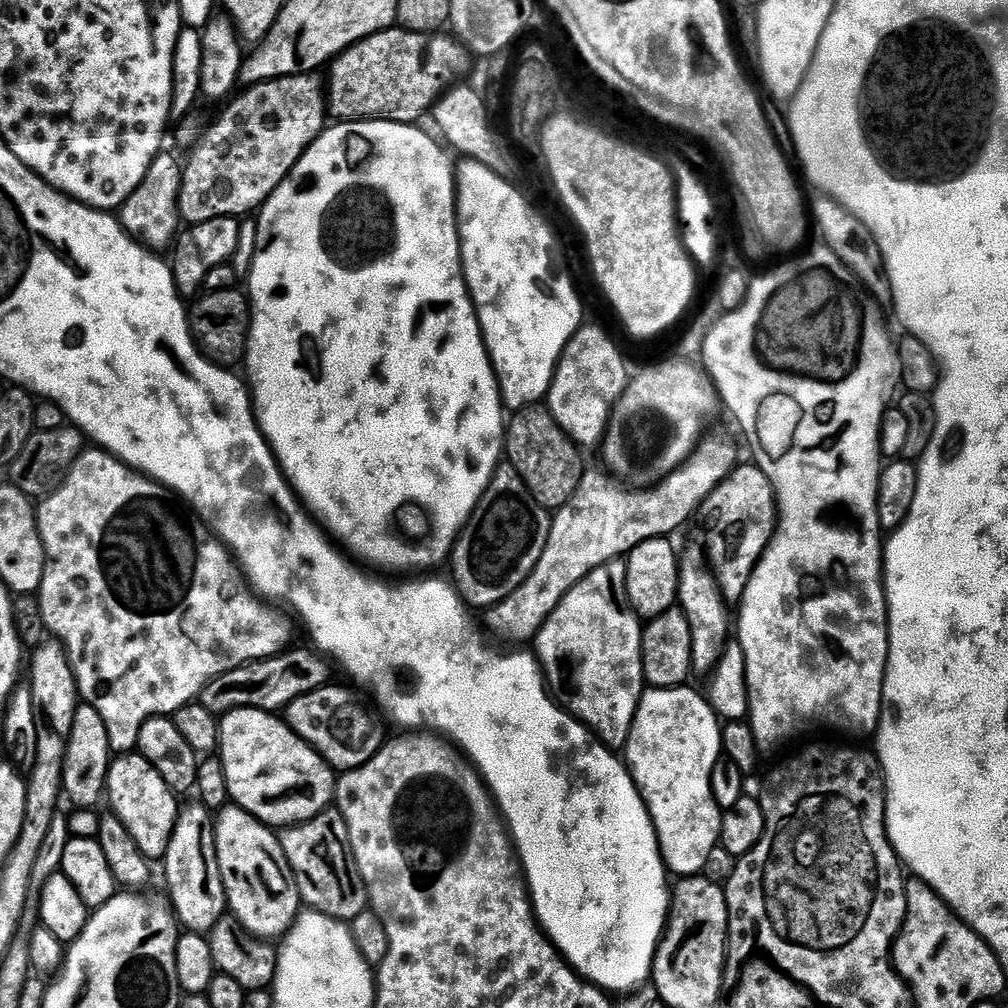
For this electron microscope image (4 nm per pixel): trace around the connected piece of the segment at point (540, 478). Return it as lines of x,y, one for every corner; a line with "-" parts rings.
533,406
515,413
506,424
506,456
526,482
530,494
543,508
555,510
570,502
578,490
586,465
580,457
581,449
558,426
552,413
540,406

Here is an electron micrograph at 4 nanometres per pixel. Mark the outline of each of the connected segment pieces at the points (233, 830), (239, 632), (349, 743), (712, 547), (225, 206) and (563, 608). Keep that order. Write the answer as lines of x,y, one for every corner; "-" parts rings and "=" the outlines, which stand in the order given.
237,806
219,809
215,813
216,853
224,889
228,895
231,915
252,936
283,937
302,911
296,875
280,845
279,835
=
85,450
80,453
78,459
68,469
68,474
60,487
47,498
41,499
36,508
36,525
44,543
45,559
44,577
38,593
40,616
44,619
45,626
56,635
53,637
64,645
64,651
72,663
72,673
76,675
79,699
85,704
94,706
94,710
102,714
110,738
111,751
116,754
128,754
137,747
140,728
148,719
171,717
182,706
193,703
199,697
204,685
209,684
215,676
241,668
251,660
269,660
272,656
279,656
291,645
288,643
292,640
292,624
276,609
279,607
265,602
249,587
233,553
189,511
175,492
171,492
143,472
128,467
111,452
92,451
96,452
=
332,687
313,688
307,694
297,694
286,709
286,723
333,769
360,768
385,747
384,724
360,701
359,691
=
749,462
741,468
733,467
724,481
705,498
700,506
699,515
712,516
712,525
708,528
708,552
706,559
716,576
720,592
729,605
739,605
746,594
746,586
752,577
752,571
760,561
760,556
768,548
768,543
776,532
778,513
776,511
776,491
772,489
770,478
755,463
=
316,74
280,76
276,80
263,80
239,93
220,118
201,135
188,162
185,161
180,198
178,202
181,219
187,225
212,221
216,217
243,217
259,209
274,194
274,190
290,174
290,170
302,158
302,154
326,127
326,84
=
623,559
612,560
602,567
596,568
582,582
575,584
566,595
562,602
548,615
548,621
540,628
534,637
535,655
540,661
540,667
544,673
545,681
556,701
561,708
572,713
582,724
587,724
589,729
613,750
624,750
628,746
628,735
632,729
632,723
636,717
636,711
640,705
640,697
646,691
646,681
644,678
644,633
642,631
642,620
636,615
635,610
628,600
627,592
627,563

